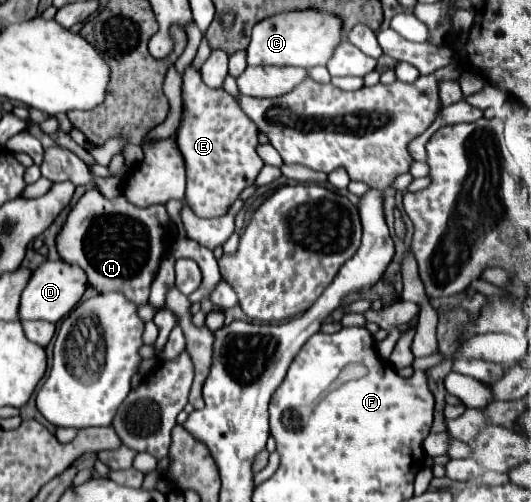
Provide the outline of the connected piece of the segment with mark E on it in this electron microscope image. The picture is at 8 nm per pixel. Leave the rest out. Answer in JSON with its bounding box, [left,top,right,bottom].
[177,67,263,217]

